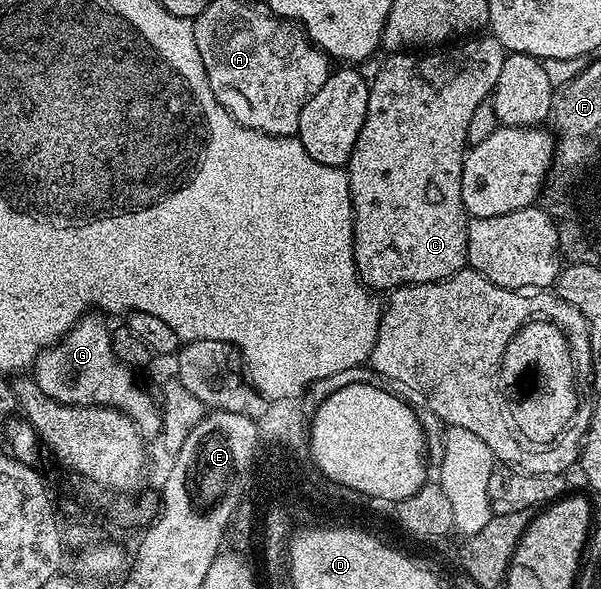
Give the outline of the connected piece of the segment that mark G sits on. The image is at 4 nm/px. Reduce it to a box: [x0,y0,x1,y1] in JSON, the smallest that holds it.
[32,312,162,436]

